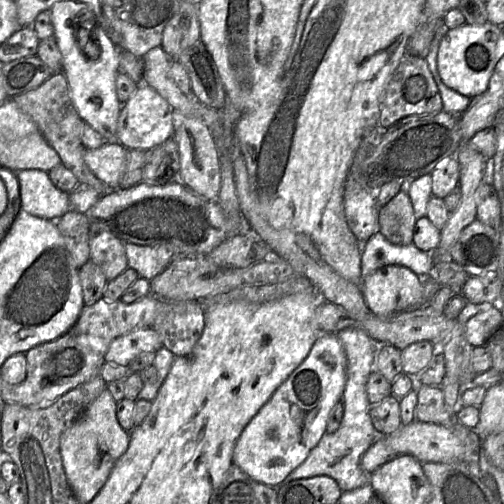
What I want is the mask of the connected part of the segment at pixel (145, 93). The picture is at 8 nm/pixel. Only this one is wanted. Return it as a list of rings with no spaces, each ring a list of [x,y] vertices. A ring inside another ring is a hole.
[[[139,84],[131,98],[122,104],[117,124],[117,140],[128,150],[151,150],[174,137],[174,111],[155,89]]]

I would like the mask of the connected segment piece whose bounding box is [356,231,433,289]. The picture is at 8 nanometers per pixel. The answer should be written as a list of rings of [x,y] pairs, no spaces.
[[[377,231],[365,244],[362,244],[361,276],[360,282],[356,285],[361,289],[364,278],[388,265],[407,267],[420,278],[420,275],[432,273],[433,257],[431,253],[417,248],[414,243],[392,244]]]

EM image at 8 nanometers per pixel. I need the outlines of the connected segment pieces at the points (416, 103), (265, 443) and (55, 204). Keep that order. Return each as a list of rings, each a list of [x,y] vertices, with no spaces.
[[[406,51],[381,93],[379,125],[389,128],[407,116],[431,115],[441,110],[442,100],[426,61]]]
[[[324,334],[318,337],[304,361],[291,373],[286,381],[280,385],[267,403],[258,411],[258,413],[244,428],[234,447],[233,464],[237,465],[243,472],[257,482],[265,484],[269,487],[280,486],[284,479],[298,466],[300,466],[306,460],[312,449],[316,447],[322,436],[326,433],[326,425],[330,411],[339,401],[343,402],[343,392],[346,384],[346,365],[346,355],[343,346],[337,337],[337,334]]]
[[[38,169],[16,172],[23,211],[33,216],[57,221],[71,210],[69,194],[58,189],[46,171]]]

